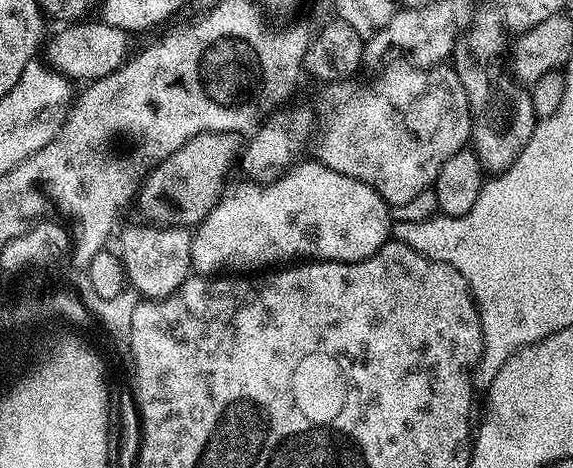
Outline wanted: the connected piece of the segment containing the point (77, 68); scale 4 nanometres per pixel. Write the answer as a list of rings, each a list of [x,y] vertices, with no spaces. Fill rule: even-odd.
[[[102,20],[87,21],[64,25],[59,28],[63,30],[57,31],[52,38],[50,35],[45,46],[45,58],[51,69],[68,80],[74,80],[76,83],[79,81],[79,84],[95,82],[101,76],[109,76],[109,72],[117,72],[117,68],[121,68],[129,57],[129,34],[126,31],[111,27]]]

